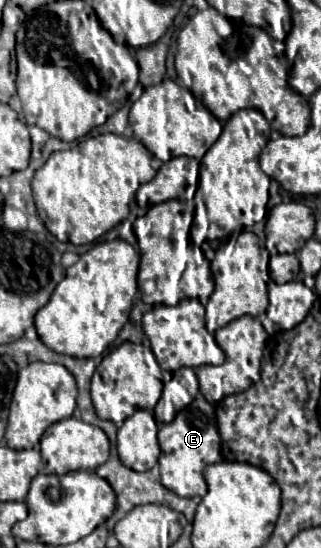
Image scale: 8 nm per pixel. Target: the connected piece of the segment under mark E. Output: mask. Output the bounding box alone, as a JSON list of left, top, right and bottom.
[158,395,222,497]

